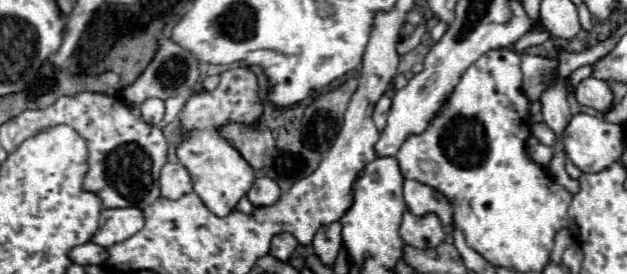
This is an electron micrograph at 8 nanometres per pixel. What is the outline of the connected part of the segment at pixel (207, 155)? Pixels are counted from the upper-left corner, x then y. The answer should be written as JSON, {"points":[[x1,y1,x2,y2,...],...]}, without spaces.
{"points":[[231,68,219,76,219,84,213,90,199,90,191,94,179,112,181,142,175,150,179,162,189,170,193,190,203,200,203,204,217,216,227,216,235,204,247,194,251,182,255,180,253,168,231,146,219,132,226,124,255,126,263,114,263,104,259,100,259,82,255,72,249,68]]}

